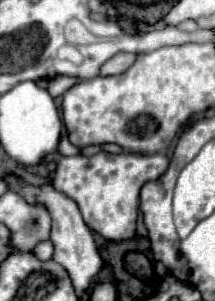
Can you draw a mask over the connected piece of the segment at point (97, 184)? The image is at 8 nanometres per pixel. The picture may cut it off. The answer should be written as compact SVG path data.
M100 151L92 157L82 157L82 155L64 157L58 153L54 161L56 161L56 171L52 177L54 189L76 201L84 217L84 223L108 241L124 241L136 235L140 189L144 183L158 179L168 169L168 157L164 153L112 155Z

